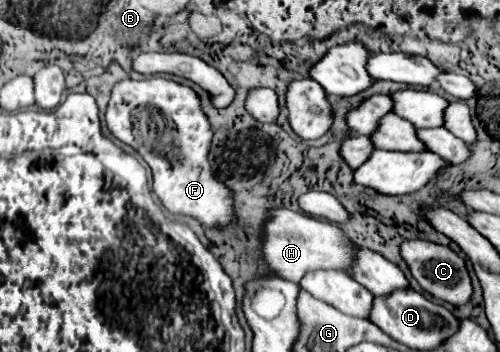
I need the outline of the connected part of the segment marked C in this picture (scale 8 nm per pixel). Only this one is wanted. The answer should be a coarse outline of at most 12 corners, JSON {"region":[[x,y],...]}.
{"region":[[402,244],[412,276],[434,298],[470,302],[464,258],[452,248]]}

